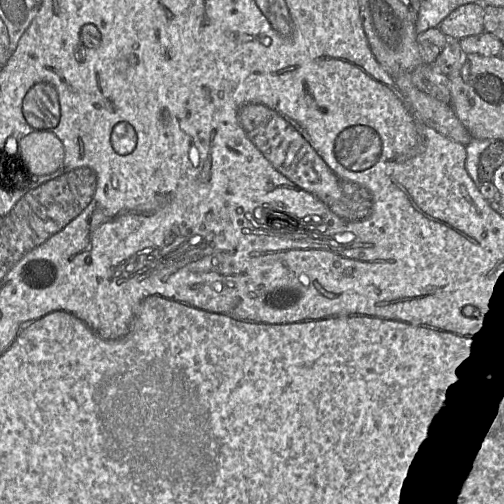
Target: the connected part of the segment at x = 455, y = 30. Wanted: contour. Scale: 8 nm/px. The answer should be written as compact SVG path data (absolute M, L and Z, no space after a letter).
M464 4L451 12L440 24L440 30L449 38L461 40L479 35L484 30L484 5Z

